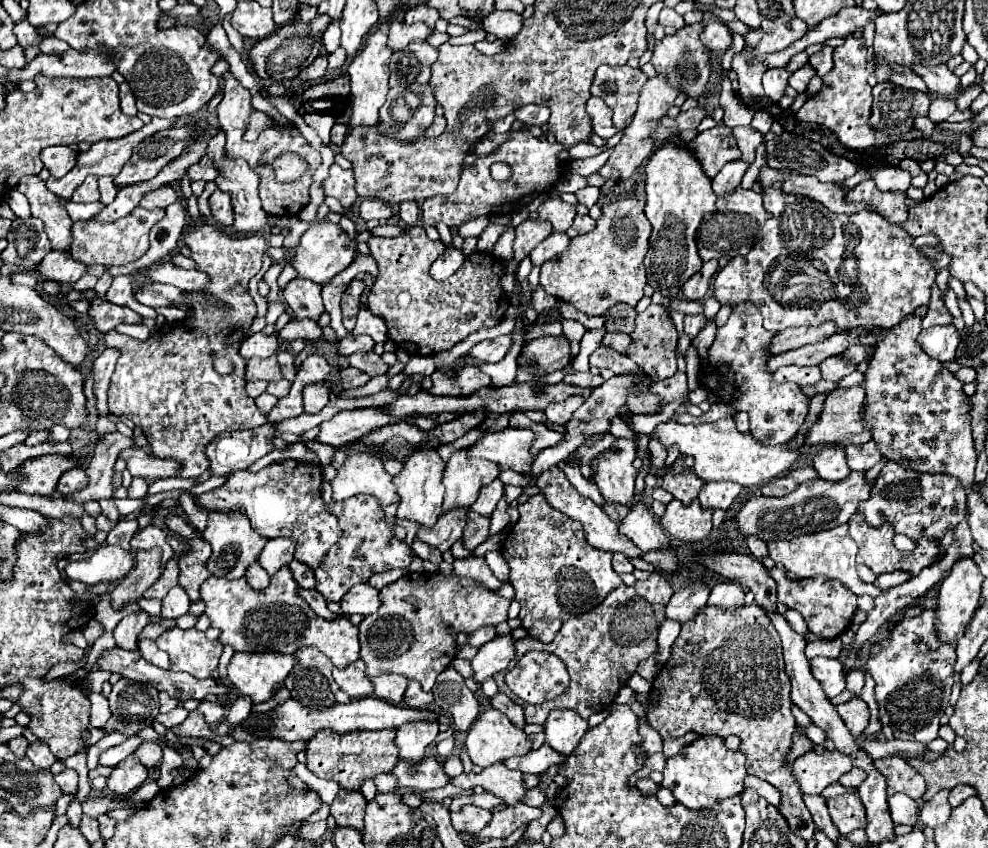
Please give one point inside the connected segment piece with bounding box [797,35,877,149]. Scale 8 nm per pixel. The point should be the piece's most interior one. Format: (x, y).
(843, 105)

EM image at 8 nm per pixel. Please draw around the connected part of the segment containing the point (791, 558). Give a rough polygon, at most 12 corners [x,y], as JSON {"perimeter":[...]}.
{"perimeter":[[841,525],[773,541],[769,557],[799,577],[827,575],[855,595],[881,595],[856,569]]}

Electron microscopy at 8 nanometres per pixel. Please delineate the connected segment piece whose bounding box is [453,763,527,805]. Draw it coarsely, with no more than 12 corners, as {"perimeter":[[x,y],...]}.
{"perimeter":[[495,763],[481,773],[453,777],[453,785],[481,785],[507,805],[517,805],[527,793],[521,771]]}

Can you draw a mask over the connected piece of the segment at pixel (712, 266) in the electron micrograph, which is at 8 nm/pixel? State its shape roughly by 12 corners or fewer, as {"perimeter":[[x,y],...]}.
{"perimeter":[[707,261],[683,285],[683,295],[701,301],[711,287],[717,261]]}

